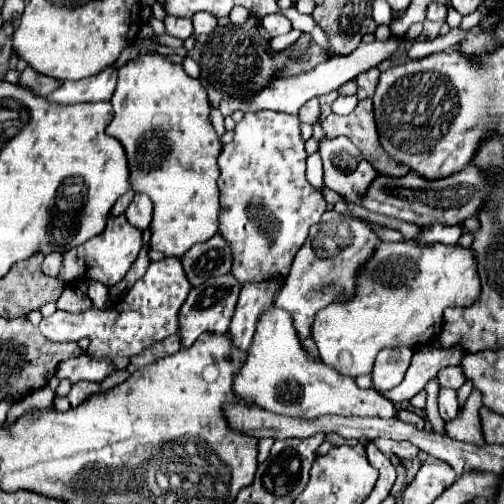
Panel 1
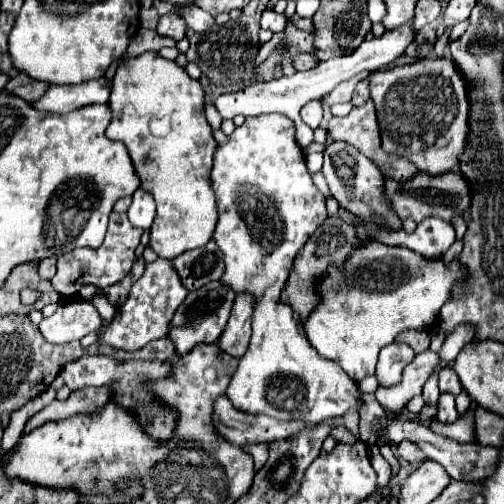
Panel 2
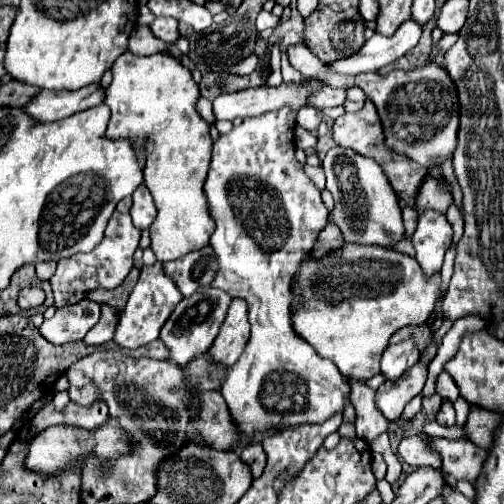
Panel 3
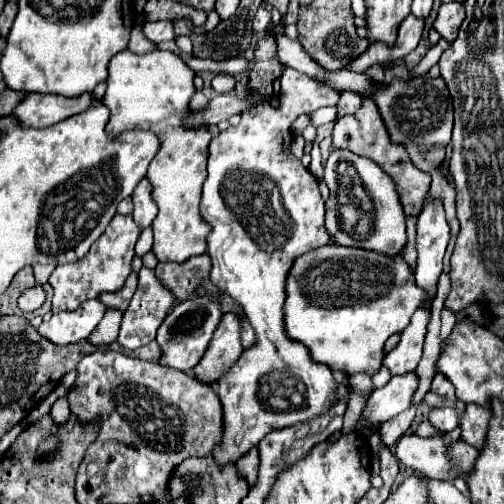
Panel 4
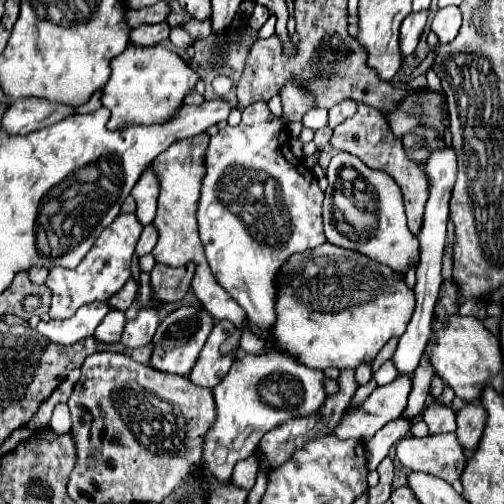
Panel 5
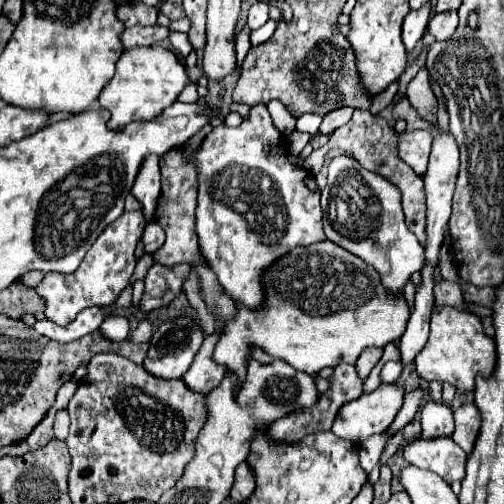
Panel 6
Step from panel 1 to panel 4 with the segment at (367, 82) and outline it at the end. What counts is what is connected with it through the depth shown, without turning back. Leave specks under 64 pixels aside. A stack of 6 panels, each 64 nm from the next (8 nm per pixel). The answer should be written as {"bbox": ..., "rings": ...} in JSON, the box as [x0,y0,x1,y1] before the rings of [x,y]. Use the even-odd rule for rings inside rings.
{"bbox":[338,92,362,116],"rings":[[[342,92],[340,102],[338,102],[338,116],[346,116],[346,114],[354,114],[362,104],[362,96],[358,92]]]}

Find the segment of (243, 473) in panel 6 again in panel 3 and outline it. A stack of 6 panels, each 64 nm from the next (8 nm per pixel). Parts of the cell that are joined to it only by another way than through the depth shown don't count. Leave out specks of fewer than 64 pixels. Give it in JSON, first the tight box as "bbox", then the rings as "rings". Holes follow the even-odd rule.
{"bbox":[240,444,266,478],"rings":[[[250,444],[250,446],[244,446],[240,450],[240,458],[246,460],[252,468],[252,476],[258,478],[260,472],[264,470],[264,464],[266,464],[266,456],[264,456],[264,448],[262,444]]]}

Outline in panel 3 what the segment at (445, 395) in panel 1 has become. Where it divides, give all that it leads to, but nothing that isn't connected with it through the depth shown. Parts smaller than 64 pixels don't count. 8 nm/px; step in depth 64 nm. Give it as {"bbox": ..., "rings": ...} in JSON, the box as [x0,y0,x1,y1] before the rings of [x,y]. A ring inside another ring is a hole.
{"bbox":[436,400,456,426],"rings":[[[444,400],[438,414],[436,414],[436,422],[442,426],[452,426],[456,424],[456,414],[454,414],[454,406],[450,400]]]}

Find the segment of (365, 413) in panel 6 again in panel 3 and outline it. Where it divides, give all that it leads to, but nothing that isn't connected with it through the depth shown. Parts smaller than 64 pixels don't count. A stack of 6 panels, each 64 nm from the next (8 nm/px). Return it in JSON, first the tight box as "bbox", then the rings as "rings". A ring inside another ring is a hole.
{"bbox":[376,362,428,422],"rings":[[[416,362],[396,382],[384,382],[376,390],[376,406],[390,422],[398,420],[404,406],[422,392],[426,376],[428,376],[428,366],[424,362]]]}

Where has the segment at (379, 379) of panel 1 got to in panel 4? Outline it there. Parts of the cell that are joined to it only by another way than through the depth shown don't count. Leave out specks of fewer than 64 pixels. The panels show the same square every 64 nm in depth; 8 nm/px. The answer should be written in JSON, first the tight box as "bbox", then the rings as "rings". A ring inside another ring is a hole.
{"bbox":[382,308,430,376],"rings":[[[420,308],[412,316],[412,324],[402,332],[398,346],[392,348],[384,356],[382,364],[390,370],[392,376],[416,370],[416,364],[420,362],[420,356],[422,356],[422,344],[424,344],[424,336],[426,336],[428,316],[430,316],[430,312]]]}

